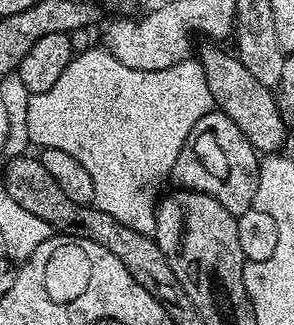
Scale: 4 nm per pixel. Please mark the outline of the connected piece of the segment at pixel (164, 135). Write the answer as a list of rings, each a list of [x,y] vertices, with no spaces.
[[[99,46],[79,51],[52,89],[31,93],[28,134],[31,145],[63,150],[75,158],[92,179],[92,190],[102,176],[110,176],[106,168],[122,164],[130,184],[138,180],[146,196],[156,196],[155,185],[169,175],[192,126],[213,108],[203,66],[196,58],[164,70],[133,70]]]

